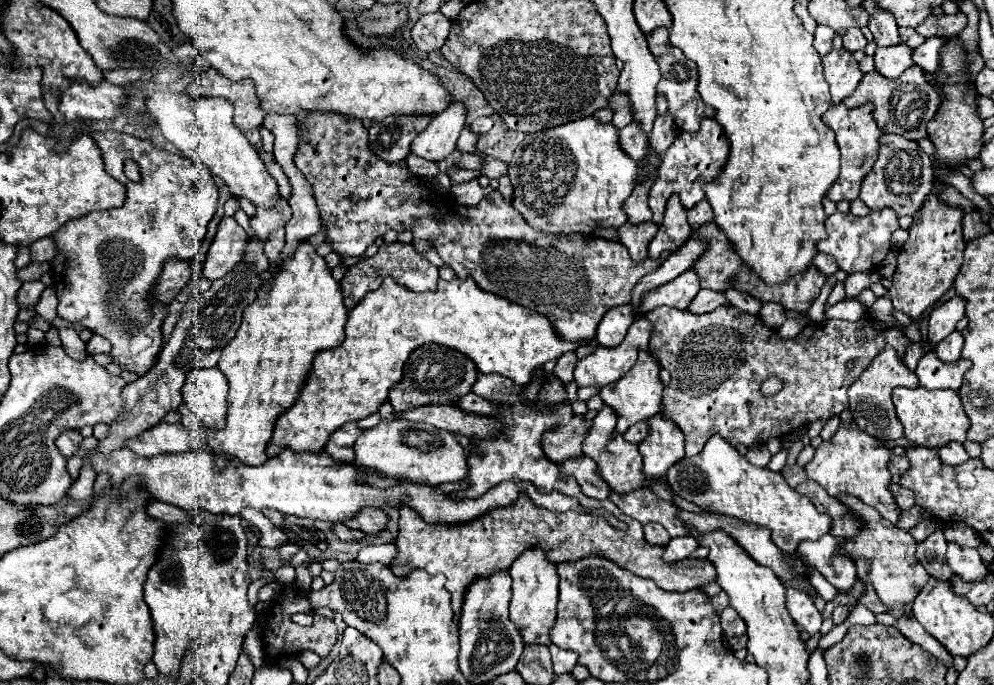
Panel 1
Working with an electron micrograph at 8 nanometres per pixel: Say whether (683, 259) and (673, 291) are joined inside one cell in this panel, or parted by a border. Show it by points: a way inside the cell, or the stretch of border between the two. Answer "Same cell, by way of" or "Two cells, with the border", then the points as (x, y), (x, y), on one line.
Two cells, with the border (636, 311), (644, 292), (649, 292), (662, 284), (667, 284), (674, 280), (674, 278), (681, 276), (684, 272), (693, 271)

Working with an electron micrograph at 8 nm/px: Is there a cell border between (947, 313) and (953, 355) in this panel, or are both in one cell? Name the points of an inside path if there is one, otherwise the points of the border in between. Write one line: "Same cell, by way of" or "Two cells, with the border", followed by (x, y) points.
Two cells, with the border (933, 347), (936, 347), (942, 340), (945, 340), (950, 334), (952, 334), (952, 332), (956, 331)

